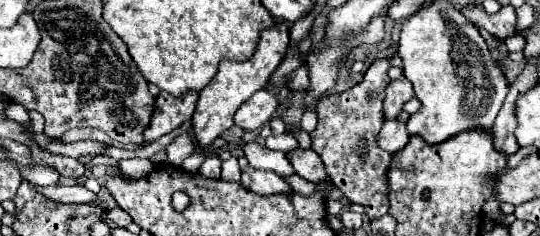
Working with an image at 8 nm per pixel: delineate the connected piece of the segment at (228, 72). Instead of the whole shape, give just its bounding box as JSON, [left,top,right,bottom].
[192,21,288,151]

